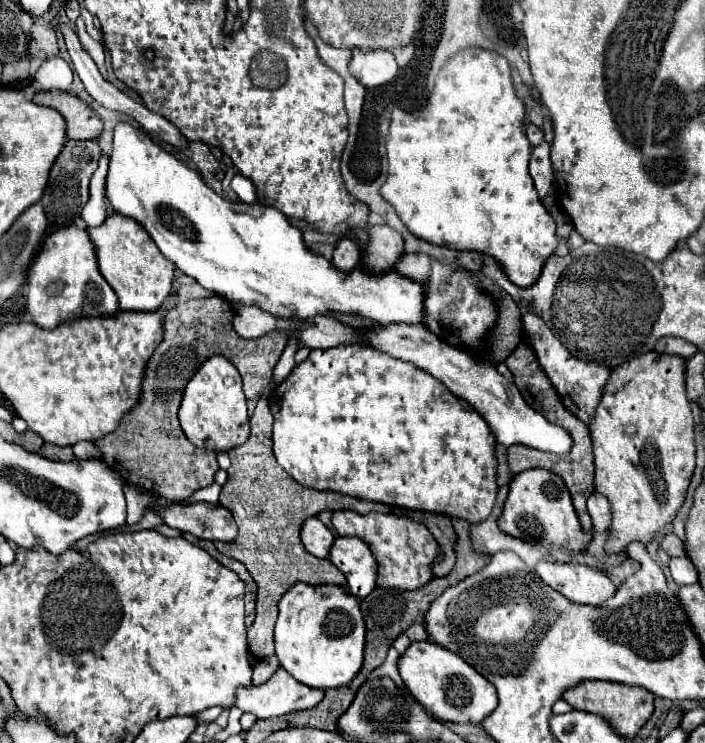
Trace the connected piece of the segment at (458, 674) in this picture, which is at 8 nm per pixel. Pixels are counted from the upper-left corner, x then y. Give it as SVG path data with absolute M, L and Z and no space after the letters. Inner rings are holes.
M412 642L408 650L400 656L398 662L400 676L412 696L440 722L458 722L458 724L480 724L488 714L498 706L496 688L468 666L458 654L436 646L434 642ZM458 678L458 680L452 680Z

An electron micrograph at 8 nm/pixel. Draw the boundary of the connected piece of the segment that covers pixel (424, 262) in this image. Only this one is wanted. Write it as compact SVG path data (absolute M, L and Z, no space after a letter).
M404 254L396 264L396 270L408 278L414 278L418 284L424 284L430 274L430 260L426 254Z

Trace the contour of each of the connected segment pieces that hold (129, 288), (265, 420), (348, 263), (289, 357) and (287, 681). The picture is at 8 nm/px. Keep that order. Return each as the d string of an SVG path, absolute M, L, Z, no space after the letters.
M112 214L102 226L88 228L88 234L96 244L100 272L120 300L120 310L154 312L174 292L174 264L162 256L154 242L150 242L146 230L142 230L138 222Z
M266 398L258 400L258 406L250 418L250 428L250 438L242 446L236 446L228 452L232 466L228 468L228 482L222 486L220 494L220 504L234 514L238 536L232 542L214 542L214 546L224 556L242 562L258 584L256 620L248 628L248 646L252 656L264 660L274 654L274 622L278 614L278 600L294 582L338 586L346 582L346 576L330 560L314 558L302 546L300 528L304 520L318 516L322 510L354 510L366 514L370 512L370 502L344 494L312 490L294 482L294 478L290 478L290 474L278 466L272 454L272 414Z
M342 238L342 240L336 244L332 264L334 264L340 272L348 274L348 272L354 270L354 266L358 264L358 260L360 260L360 246L358 246L354 240L350 240L350 238Z
M290 336L288 338L288 346L284 350L284 358L280 358L278 364L276 364L276 368L274 368L274 386L278 386L280 382L284 382L286 376L292 372L296 350L298 350L298 342L294 342L294 336Z
M278 668L262 686L250 686L248 692L238 690L236 706L246 712L254 712L258 718L274 718L316 706L322 702L324 694L324 690L304 686L284 668Z

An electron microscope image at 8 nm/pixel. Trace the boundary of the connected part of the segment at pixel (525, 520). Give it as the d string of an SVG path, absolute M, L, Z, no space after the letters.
M542 468L524 470L514 476L504 512L498 518L498 528L524 542L536 542L546 548L566 548L570 552L586 550L594 538L594 530L582 530L564 480Z

